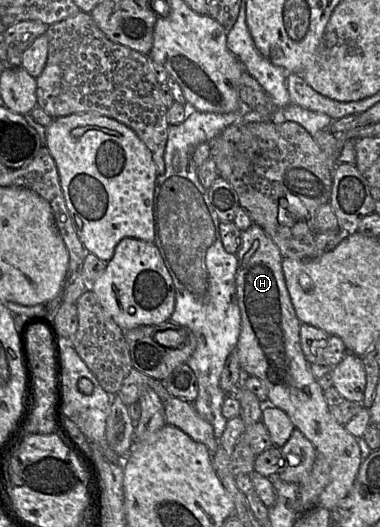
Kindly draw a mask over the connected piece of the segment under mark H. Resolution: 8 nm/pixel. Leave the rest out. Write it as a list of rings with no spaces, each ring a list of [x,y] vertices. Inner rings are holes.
[[[253,223],[241,232],[240,245],[236,253],[238,269],[236,288],[238,305],[241,312],[241,334],[236,346],[238,359],[244,372],[261,379],[268,390],[268,400],[282,409],[290,418],[295,428],[314,445],[318,454],[323,455],[331,467],[330,482],[319,496],[318,505],[331,511],[352,490],[360,465],[361,451],[357,441],[344,425],[338,423],[327,404],[324,390],[318,384],[305,359],[300,342],[301,322],[297,318],[286,287],[282,270],[283,257],[273,240],[264,229]]]

